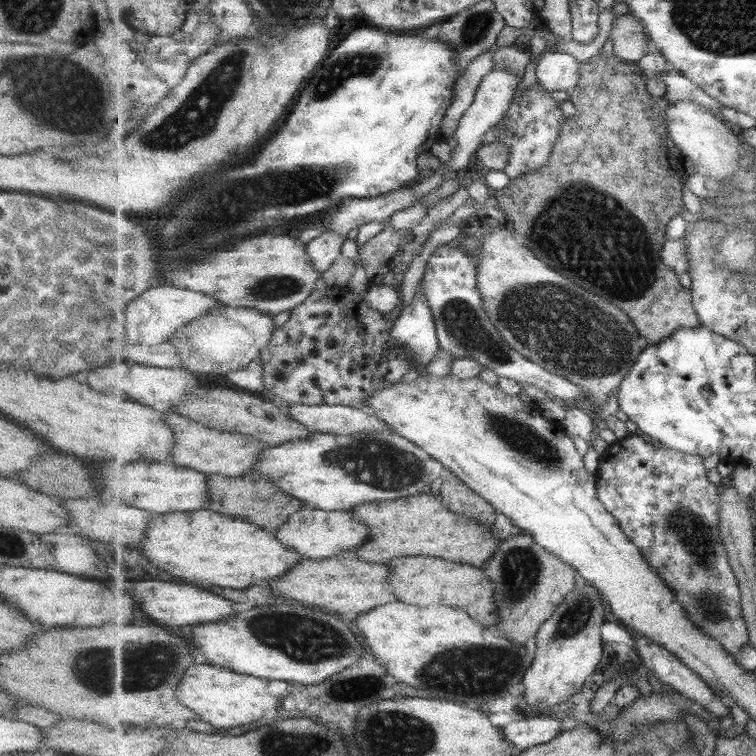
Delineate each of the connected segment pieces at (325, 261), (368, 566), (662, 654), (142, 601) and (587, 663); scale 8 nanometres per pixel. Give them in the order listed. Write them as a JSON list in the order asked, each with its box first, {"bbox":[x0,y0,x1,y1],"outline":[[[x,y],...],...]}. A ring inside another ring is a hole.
[{"bbox":[306,231,346,274],"outline":[[[325,231],[318,237],[311,239],[306,244],[306,255],[310,258],[312,264],[321,274],[327,273],[334,262],[341,256],[341,246],[346,239],[344,234]]]},{"bbox":[268,550,398,615],"outline":[[[349,550],[325,560],[303,558],[290,571],[269,580],[268,587],[277,598],[292,598],[326,612],[355,612],[360,615],[398,600],[390,589],[389,575],[387,564],[361,560],[357,553]]]},{"bbox":[621,621,730,718],"outline":[[[622,621],[621,624],[627,629],[634,639],[634,647],[637,649],[642,663],[658,677],[660,682],[663,683],[665,687],[672,687],[675,691],[684,694],[686,697],[696,700],[700,705],[708,708],[719,718],[729,714],[730,707],[727,706],[725,701],[720,699],[717,694],[713,694],[713,692],[711,692],[711,688],[707,685],[707,683],[705,683],[701,676],[699,676],[694,670],[691,670],[691,668],[689,668],[689,666],[687,666],[676,654],[667,650],[657,641],[651,640],[644,634],[637,632],[635,629],[625,626]]]},{"bbox":[133,580,236,626],"outline":[[[143,580],[133,586],[133,596],[137,604],[141,606],[141,612],[145,612],[149,618],[153,618],[157,624],[165,626],[191,626],[200,625],[236,615],[233,602],[219,597],[217,594],[199,590],[195,586],[181,586],[161,580]]]},{"bbox":[522,579,605,710],"outline":[[[580,579],[555,614],[543,623],[536,636],[535,660],[522,680],[527,705],[548,710],[582,691],[604,655],[601,640],[601,626],[605,622],[603,600],[596,586]]]}]

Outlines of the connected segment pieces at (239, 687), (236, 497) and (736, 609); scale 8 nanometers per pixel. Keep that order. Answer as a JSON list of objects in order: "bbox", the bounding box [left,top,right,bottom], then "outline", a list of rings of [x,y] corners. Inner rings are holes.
[{"bbox":[177,664,282,728],"outline":[[[197,664],[187,670],[181,684],[177,686],[177,700],[181,700],[183,706],[197,712],[203,720],[217,724],[219,728],[233,728],[257,722],[259,718],[269,715],[280,716],[282,697],[269,694],[267,684],[269,680],[265,678],[246,673],[237,674],[222,666]]]},{"bbox":[206,471,306,532],"outline":[[[249,471],[239,477],[207,475],[209,483],[206,508],[231,517],[241,518],[251,524],[261,526],[267,532],[275,532],[287,519],[306,505],[302,500],[285,494],[270,476],[259,471]]]},{"bbox":[597,434,753,661],"outline":[[[630,434],[624,438],[618,439],[616,442],[608,446],[601,454],[599,465],[597,467],[598,496],[600,497],[601,502],[605,505],[605,508],[608,508],[608,511],[612,512],[613,516],[616,516],[617,522],[623,529],[623,532],[625,532],[625,534],[633,541],[633,544],[636,544],[641,549],[643,554],[645,554],[645,559],[649,561],[649,564],[651,564],[653,568],[657,569],[659,576],[665,581],[665,584],[668,584],[668,587],[672,588],[677,602],[684,608],[684,611],[689,616],[689,620],[692,620],[694,624],[696,624],[707,636],[714,638],[719,644],[722,644],[724,649],[733,658],[737,658],[739,661],[743,648],[748,644],[751,646],[753,646],[753,644],[749,627],[743,614],[741,587],[737,575],[732,569],[729,554],[727,554],[727,547],[722,539],[720,527],[722,486],[711,483],[709,476],[707,476],[709,472],[706,464],[704,463],[704,459],[705,458],[703,456],[697,456],[696,454],[685,454],[678,450],[671,450],[664,444],[662,447],[652,446],[650,439],[646,436]]]}]

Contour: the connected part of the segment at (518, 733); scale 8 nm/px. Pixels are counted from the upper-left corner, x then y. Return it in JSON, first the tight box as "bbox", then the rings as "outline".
{"bbox":[504,713,564,754],"outline":[[[545,713],[545,718],[531,718],[521,722],[511,722],[505,730],[504,737],[513,745],[514,754],[523,753],[529,748],[545,744],[564,732],[561,730],[560,718]]]}

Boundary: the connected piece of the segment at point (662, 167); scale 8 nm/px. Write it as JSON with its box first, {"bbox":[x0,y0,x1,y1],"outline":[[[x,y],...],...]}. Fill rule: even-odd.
{"bbox":[493,54,703,345],"outline":[[[599,54],[581,64],[581,80],[576,88],[569,92],[570,100],[576,111],[563,125],[549,160],[541,168],[527,172],[525,176],[510,179],[506,188],[493,192],[493,197],[498,202],[504,216],[509,216],[513,220],[517,234],[525,236],[523,238],[523,240],[527,240],[525,245],[530,249],[533,248],[532,251],[537,252],[536,255],[541,256],[541,260],[545,260],[547,264],[553,264],[553,268],[557,268],[557,272],[563,272],[563,266],[565,266],[565,276],[569,276],[569,280],[581,284],[583,288],[589,288],[591,292],[597,292],[597,296],[621,296],[621,298],[605,298],[605,300],[613,300],[613,304],[617,304],[617,308],[621,308],[623,312],[629,312],[627,316],[636,324],[641,336],[650,345],[657,345],[673,337],[682,328],[699,328],[703,324],[693,305],[691,289],[683,288],[679,284],[675,270],[671,266],[667,266],[661,258],[661,249],[665,244],[669,221],[684,208],[679,172],[686,170],[681,150],[675,146],[675,142],[669,135],[669,122],[666,116],[668,102],[660,100],[648,91],[647,79],[641,78],[639,67],[635,67],[636,65],[637,63],[625,61],[615,54],[609,57]]]}

